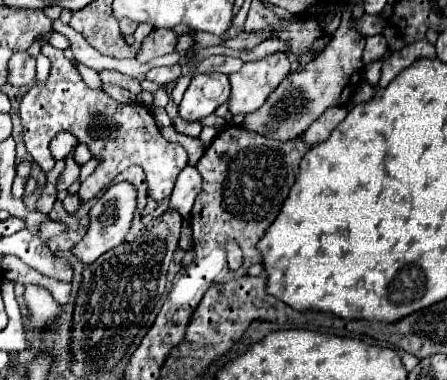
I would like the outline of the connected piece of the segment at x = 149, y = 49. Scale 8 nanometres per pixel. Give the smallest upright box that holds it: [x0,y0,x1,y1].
[136,28,176,62]

